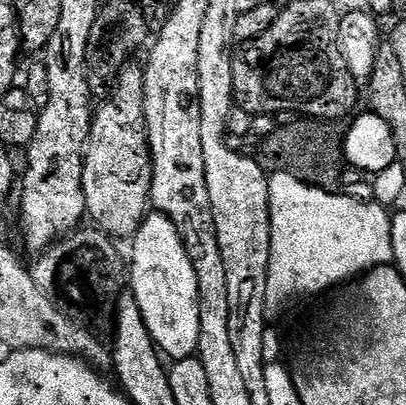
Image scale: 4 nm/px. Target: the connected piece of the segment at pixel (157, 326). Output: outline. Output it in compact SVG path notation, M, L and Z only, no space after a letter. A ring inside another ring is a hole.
M146 214L131 246L133 264L128 264L127 279L130 284L133 282L131 294L137 299L158 352L169 354L173 361L190 358L197 350L201 332L199 281L195 277L195 265L191 265L191 257L187 257L187 249L175 225L166 215Z

